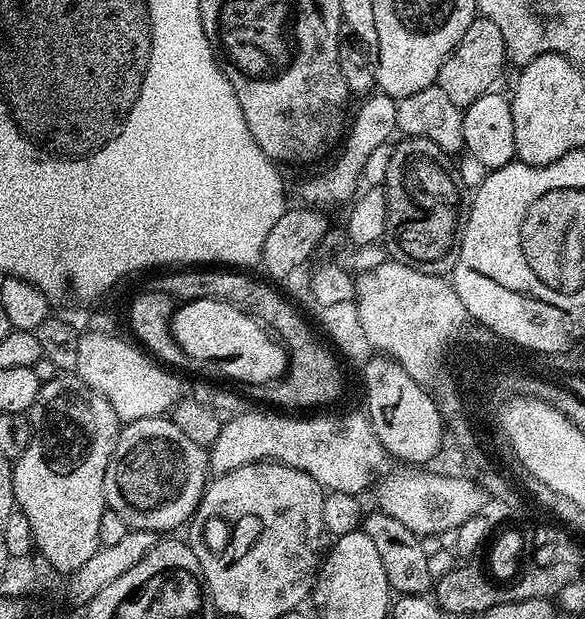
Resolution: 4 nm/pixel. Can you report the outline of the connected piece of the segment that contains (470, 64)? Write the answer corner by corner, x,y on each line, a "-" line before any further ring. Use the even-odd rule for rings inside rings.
475,17
472,25
468,25
468,33
460,37
456,49
452,49
444,65
440,65
436,86
444,89
444,94
451,99
452,105
465,109
472,105
472,101
480,101
480,97
499,86
498,78
505,67
508,67
508,60
500,28
493,21

